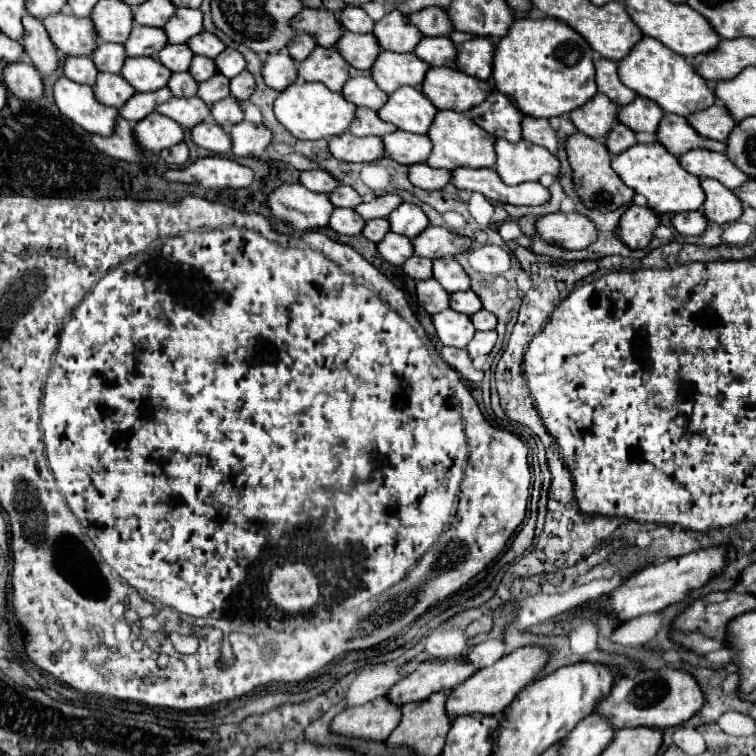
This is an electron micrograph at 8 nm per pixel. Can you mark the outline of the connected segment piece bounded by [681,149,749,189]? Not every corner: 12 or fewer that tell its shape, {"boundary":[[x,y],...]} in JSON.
{"boundary":[[693,149],[681,157],[697,177],[741,187],[749,177],[725,153]]}

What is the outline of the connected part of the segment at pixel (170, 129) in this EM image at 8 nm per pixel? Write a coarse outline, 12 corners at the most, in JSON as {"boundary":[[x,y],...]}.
{"boundary":[[155,111],[135,123],[145,151],[183,141],[183,127]]}

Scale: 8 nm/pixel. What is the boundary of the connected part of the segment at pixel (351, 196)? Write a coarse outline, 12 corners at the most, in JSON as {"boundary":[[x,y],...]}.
{"boundary":[[339,185],[331,195],[335,207],[357,207],[361,195],[347,185]]}

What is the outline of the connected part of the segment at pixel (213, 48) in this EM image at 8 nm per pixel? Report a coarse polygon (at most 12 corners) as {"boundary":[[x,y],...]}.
{"boundary":[[201,31],[187,45],[195,55],[215,59],[225,43],[211,31]]}

